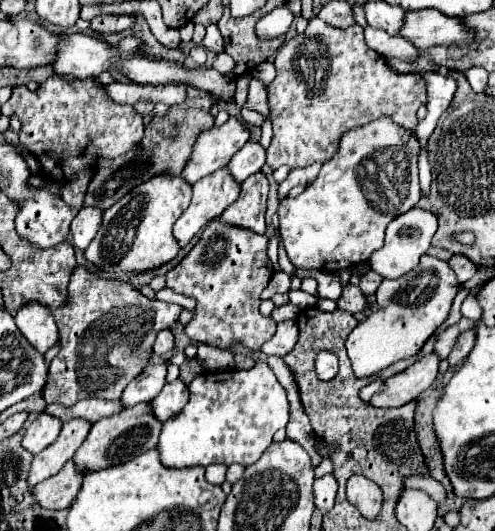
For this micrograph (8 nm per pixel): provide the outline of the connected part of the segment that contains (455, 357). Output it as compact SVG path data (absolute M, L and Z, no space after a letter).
M474 329L460 333L458 339L456 339L454 349L452 349L450 355L448 355L448 363L450 363L450 365L458 365L458 363L462 363L462 361L468 357L468 353L472 351L474 341L476 341L476 331L474 331Z

